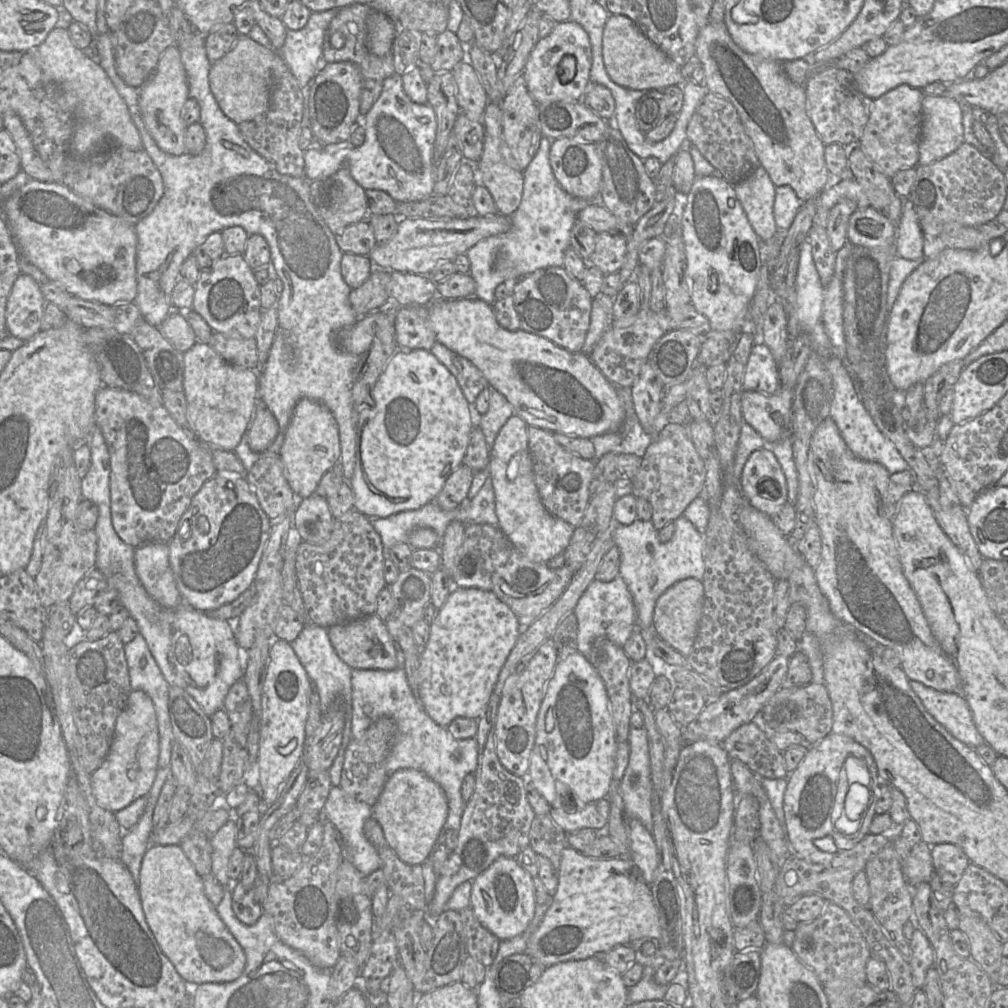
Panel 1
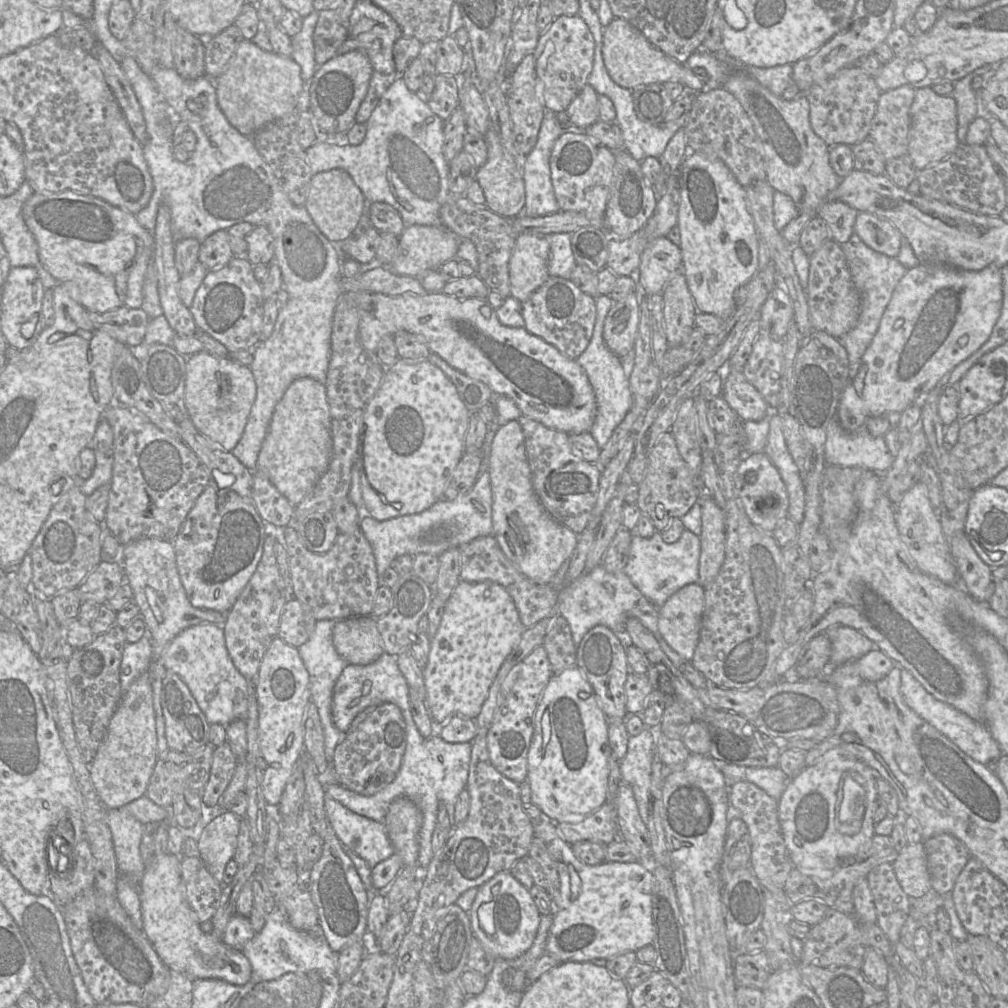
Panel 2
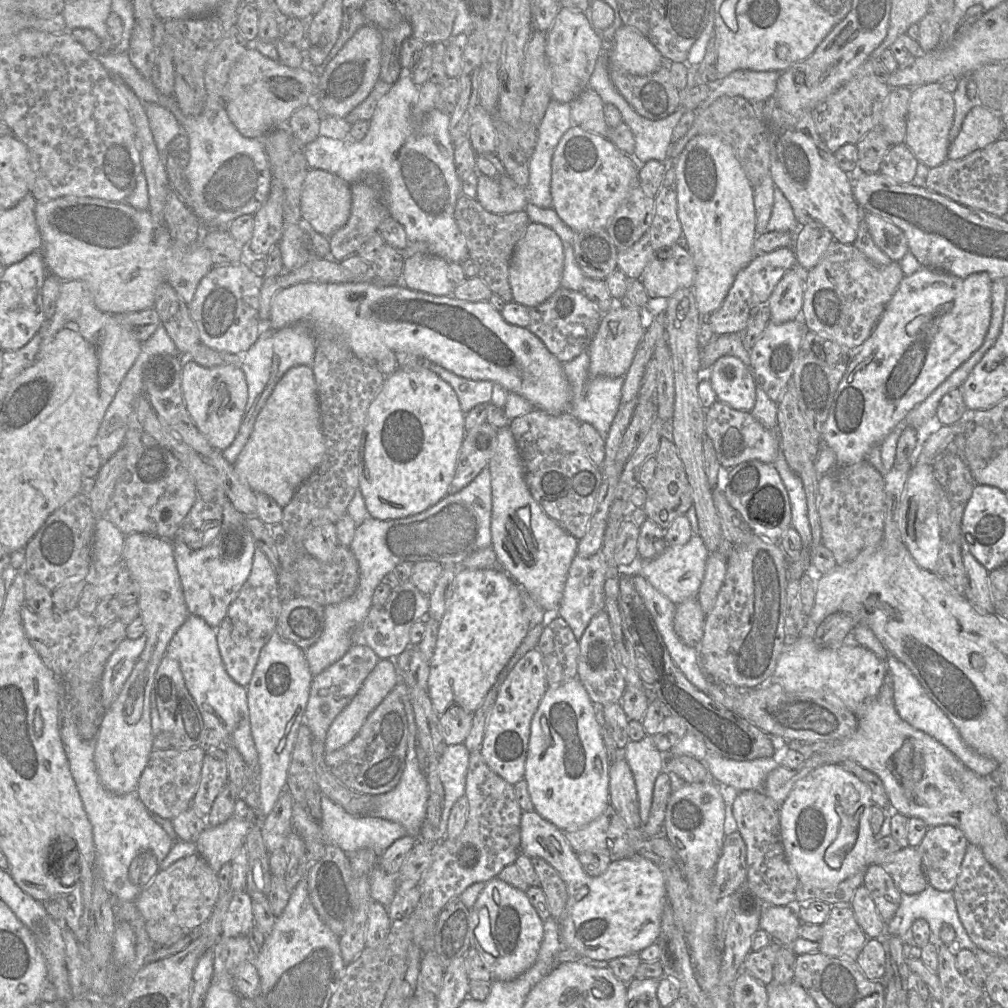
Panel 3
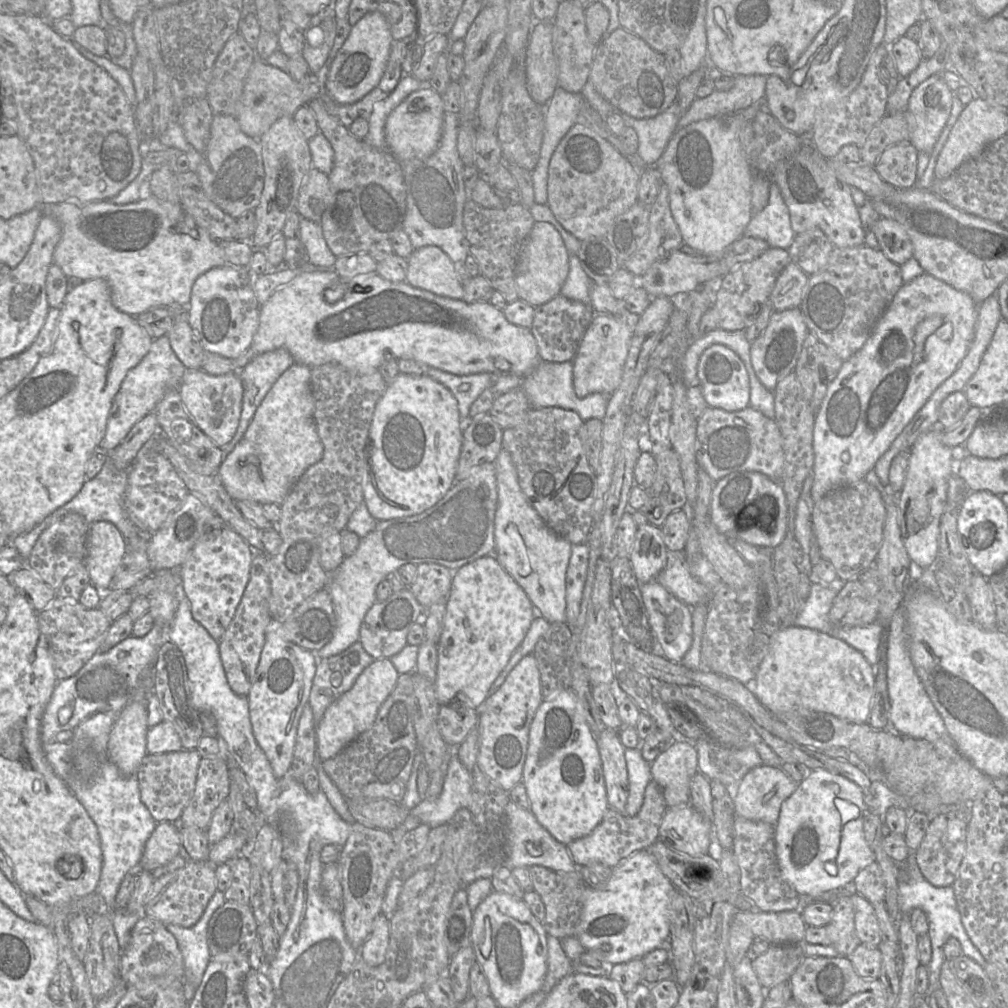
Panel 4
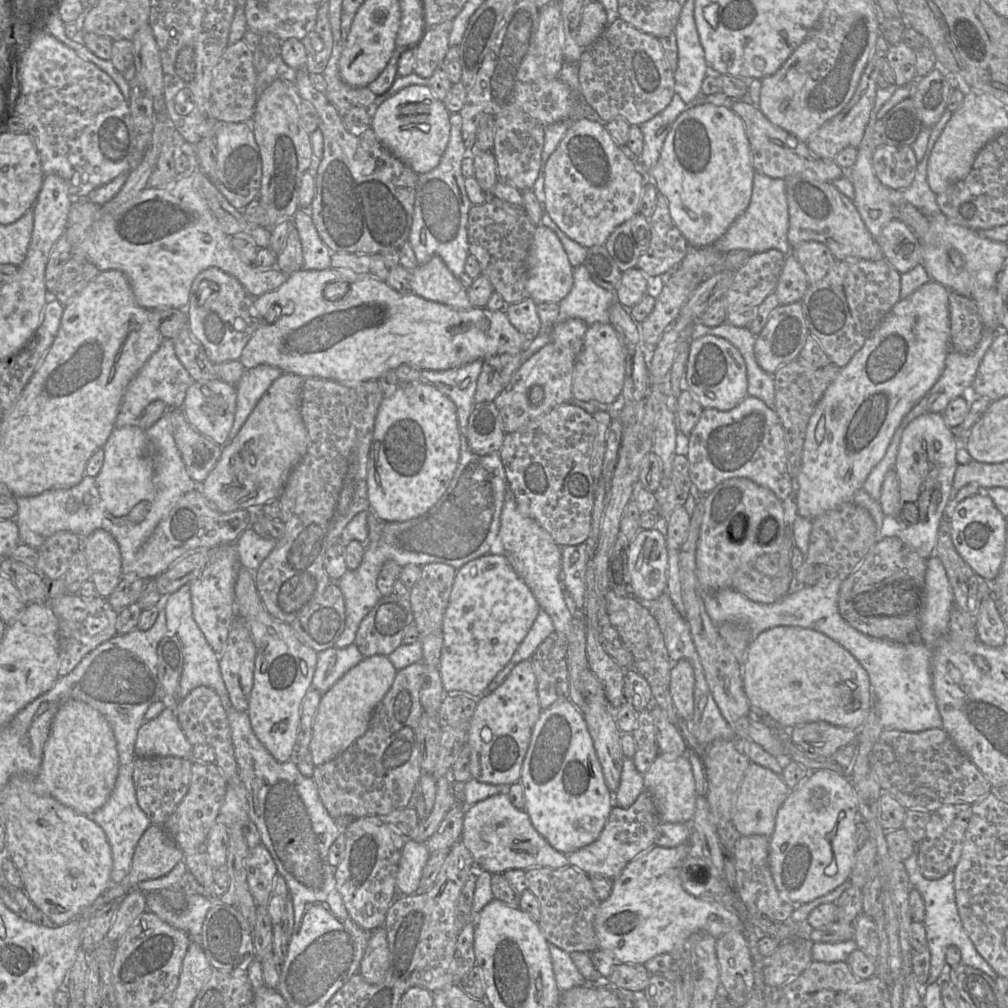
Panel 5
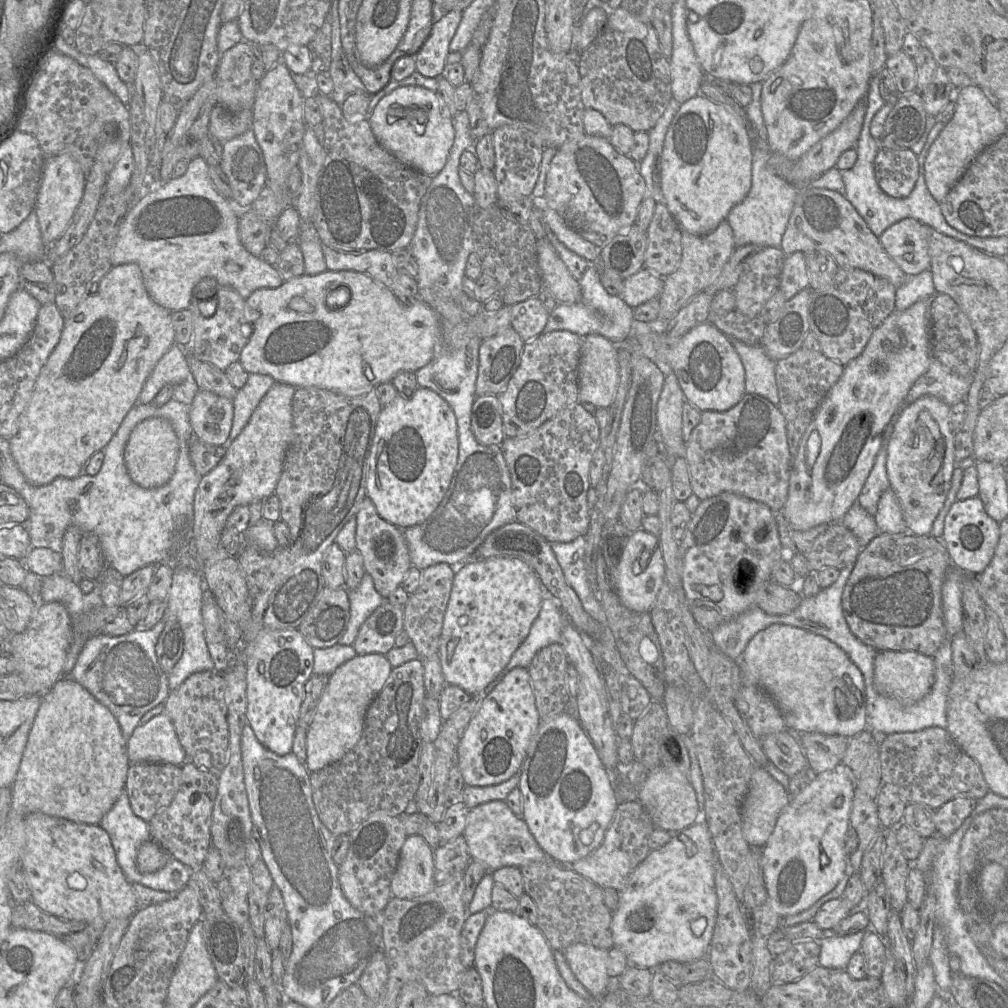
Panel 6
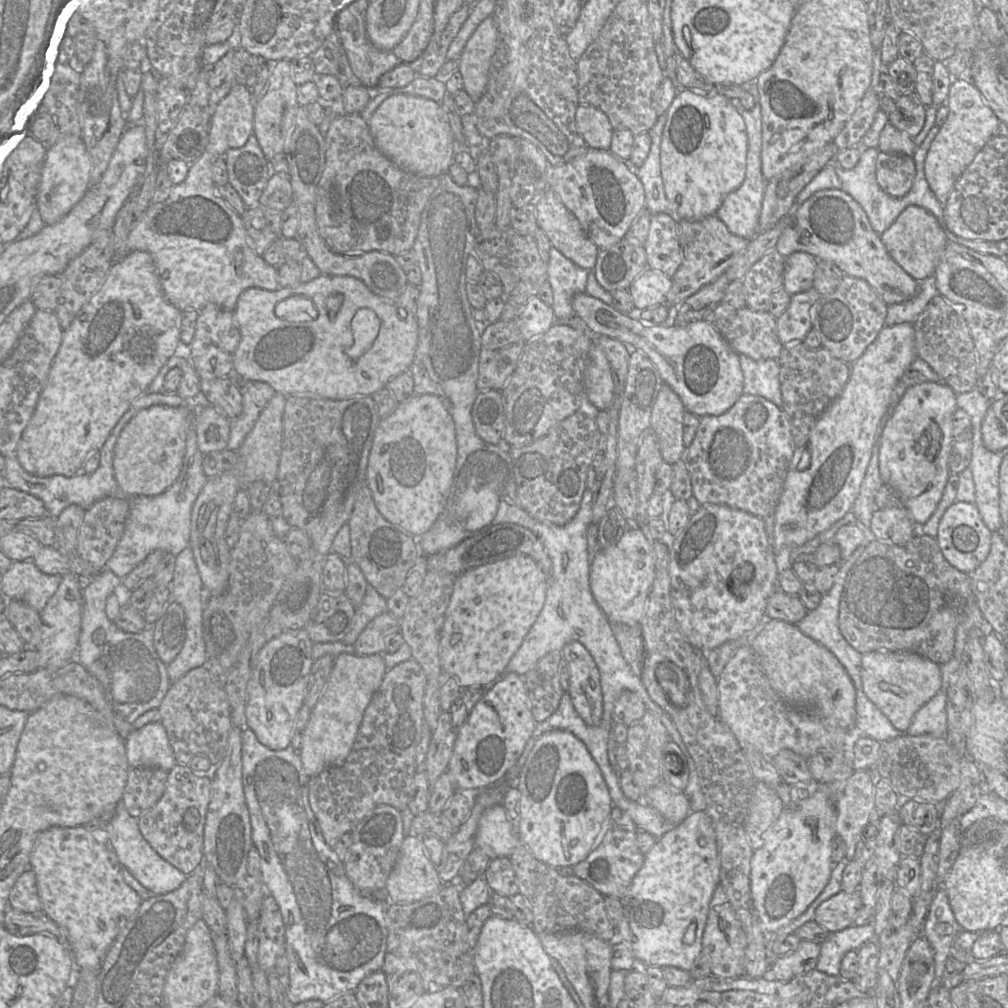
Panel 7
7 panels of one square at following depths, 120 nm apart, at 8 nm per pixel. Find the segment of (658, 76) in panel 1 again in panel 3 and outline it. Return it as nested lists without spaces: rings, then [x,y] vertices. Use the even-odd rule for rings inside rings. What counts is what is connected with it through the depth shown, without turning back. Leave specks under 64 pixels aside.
[[[622,25],[611,42],[609,62],[629,74],[648,75],[657,71],[666,60],[640,31]]]

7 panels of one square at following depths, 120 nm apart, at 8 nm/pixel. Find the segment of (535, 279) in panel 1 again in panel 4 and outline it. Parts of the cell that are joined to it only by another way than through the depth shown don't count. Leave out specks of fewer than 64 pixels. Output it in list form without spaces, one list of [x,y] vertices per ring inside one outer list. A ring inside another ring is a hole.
[[[562,294],[535,307],[530,330],[537,341],[540,359],[553,362],[573,361],[595,314],[591,305],[569,299]]]

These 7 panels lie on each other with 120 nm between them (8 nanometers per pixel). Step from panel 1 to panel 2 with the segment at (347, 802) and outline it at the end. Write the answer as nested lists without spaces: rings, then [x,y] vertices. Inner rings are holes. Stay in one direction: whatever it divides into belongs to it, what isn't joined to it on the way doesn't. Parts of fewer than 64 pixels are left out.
[[[325,793],[327,819],[339,842],[373,869],[395,853],[384,823],[358,815]]]

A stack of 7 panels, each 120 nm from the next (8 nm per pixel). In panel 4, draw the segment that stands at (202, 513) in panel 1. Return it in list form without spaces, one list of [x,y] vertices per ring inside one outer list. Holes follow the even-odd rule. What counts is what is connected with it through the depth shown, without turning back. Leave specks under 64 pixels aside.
[[[228,525],[206,531],[181,564],[179,575],[195,621],[218,642],[223,638],[241,601],[250,577],[250,545]]]

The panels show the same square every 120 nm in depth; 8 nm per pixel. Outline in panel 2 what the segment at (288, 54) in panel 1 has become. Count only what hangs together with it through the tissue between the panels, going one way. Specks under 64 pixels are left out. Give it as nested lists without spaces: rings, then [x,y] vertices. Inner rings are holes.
[[[313,11],[303,19],[299,33],[291,37],[293,52],[291,58],[301,67],[301,78],[307,85],[313,78],[318,65],[315,61],[313,34],[318,21],[319,11]]]

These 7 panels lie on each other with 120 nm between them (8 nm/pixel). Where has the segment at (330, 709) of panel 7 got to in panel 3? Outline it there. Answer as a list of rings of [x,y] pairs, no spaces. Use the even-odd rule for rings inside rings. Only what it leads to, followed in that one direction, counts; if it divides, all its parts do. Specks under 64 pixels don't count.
[[[380,659],[363,682],[355,697],[334,719],[327,731],[324,742],[325,753],[334,752],[351,742],[359,733],[372,711],[383,701],[396,684],[401,682],[401,675],[394,667],[394,659]]]

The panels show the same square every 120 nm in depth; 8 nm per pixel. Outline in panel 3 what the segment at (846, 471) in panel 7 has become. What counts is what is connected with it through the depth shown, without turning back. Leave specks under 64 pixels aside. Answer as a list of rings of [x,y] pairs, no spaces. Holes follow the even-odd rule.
[[[921,268],[912,275],[903,277],[870,336],[858,350],[852,352],[852,358],[834,394],[828,417],[823,425],[821,443],[834,451],[838,466],[851,465],[864,461],[873,446],[881,444],[895,426],[902,421],[915,406],[925,400],[982,345],[991,320],[992,282],[986,272],[974,273],[967,278],[959,278],[943,271],[928,268]]]

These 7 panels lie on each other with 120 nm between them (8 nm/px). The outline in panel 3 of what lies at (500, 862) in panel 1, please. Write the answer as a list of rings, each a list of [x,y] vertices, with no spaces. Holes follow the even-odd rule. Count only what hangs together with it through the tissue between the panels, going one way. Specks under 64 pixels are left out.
[[[495,877],[486,883],[471,910],[471,932],[471,947],[479,952],[493,979],[511,981],[535,963],[544,924],[526,892]]]

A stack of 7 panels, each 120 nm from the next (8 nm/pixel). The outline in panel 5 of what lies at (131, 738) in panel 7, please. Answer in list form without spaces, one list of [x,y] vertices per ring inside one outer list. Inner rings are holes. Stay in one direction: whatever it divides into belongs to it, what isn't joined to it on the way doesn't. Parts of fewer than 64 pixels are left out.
[[[165,708],[154,719],[143,722],[137,733],[134,752],[136,757],[192,758],[192,745],[179,725],[176,712]]]

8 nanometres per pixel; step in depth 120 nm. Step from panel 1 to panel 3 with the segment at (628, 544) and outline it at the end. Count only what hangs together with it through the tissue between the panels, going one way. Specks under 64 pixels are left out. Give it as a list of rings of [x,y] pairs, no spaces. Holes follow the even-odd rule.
[[[692,535],[684,545],[667,546],[656,558],[641,560],[640,575],[661,594],[678,605],[697,597],[704,578],[708,555],[709,551],[702,538],[699,535]]]

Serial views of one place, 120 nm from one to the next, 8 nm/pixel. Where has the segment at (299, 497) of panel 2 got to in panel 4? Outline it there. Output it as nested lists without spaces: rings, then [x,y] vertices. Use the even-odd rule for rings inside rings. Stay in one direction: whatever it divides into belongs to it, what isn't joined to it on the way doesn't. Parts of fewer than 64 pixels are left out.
[[[293,363],[273,384],[257,408],[245,434],[217,470],[234,501],[250,500],[281,507],[294,484],[323,455],[314,419],[311,367]]]

